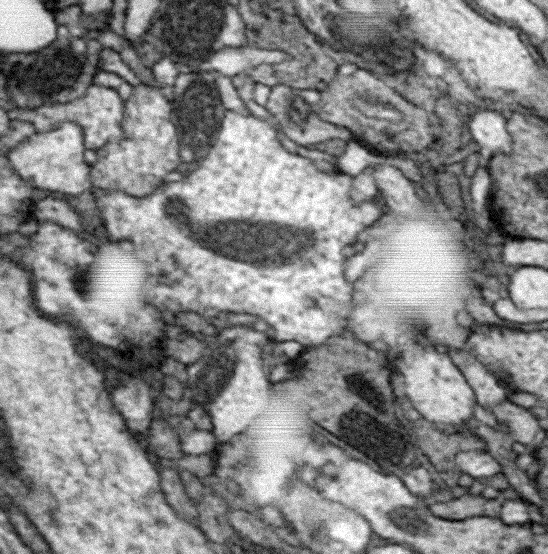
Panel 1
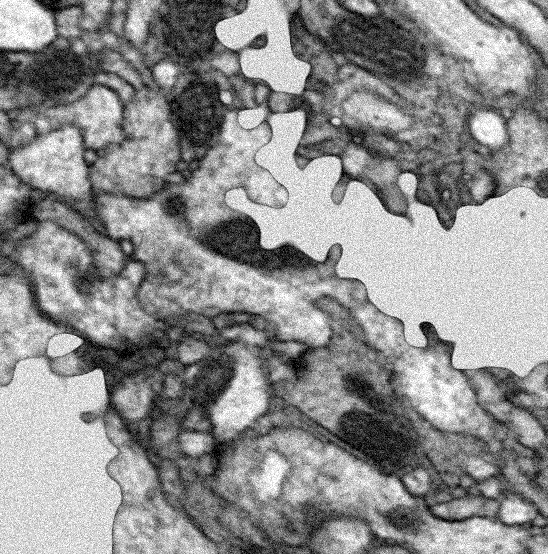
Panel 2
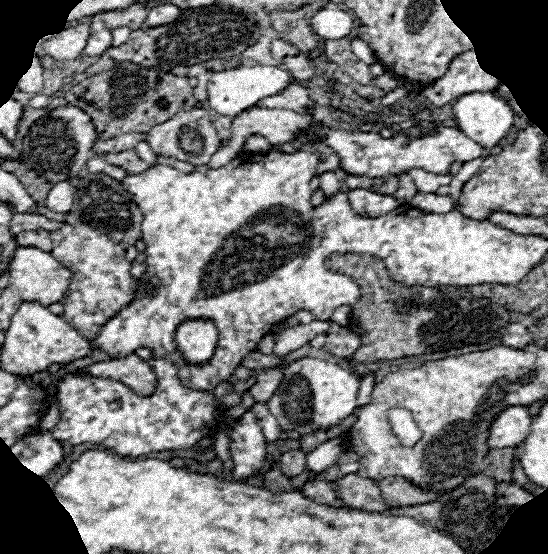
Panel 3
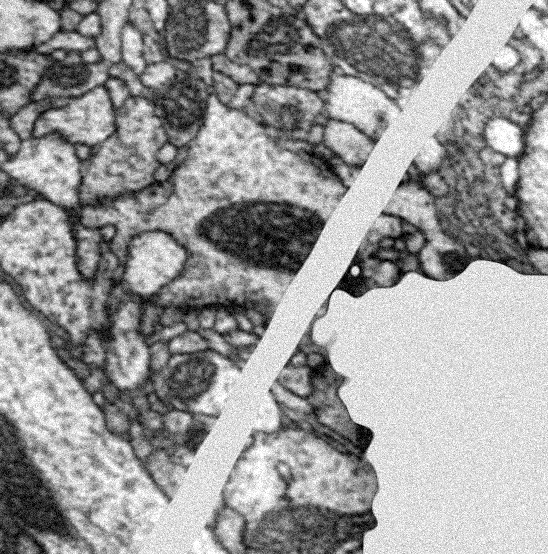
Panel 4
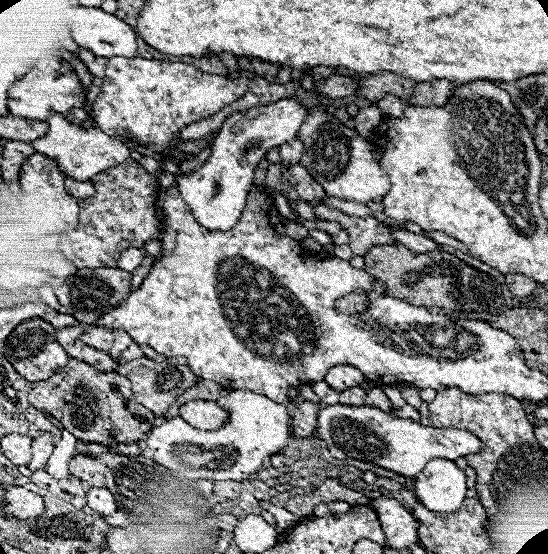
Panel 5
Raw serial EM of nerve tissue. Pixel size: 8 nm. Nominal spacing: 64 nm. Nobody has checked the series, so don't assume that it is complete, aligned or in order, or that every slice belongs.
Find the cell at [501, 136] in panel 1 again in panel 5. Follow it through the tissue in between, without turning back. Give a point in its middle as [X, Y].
[254, 537]

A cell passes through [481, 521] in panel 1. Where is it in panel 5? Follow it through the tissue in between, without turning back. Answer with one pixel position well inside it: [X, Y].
[471, 168]

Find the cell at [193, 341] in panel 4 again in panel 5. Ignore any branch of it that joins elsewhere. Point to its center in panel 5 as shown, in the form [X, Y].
[307, 188]

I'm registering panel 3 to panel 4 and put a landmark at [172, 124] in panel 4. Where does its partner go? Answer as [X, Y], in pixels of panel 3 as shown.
[113, 228]

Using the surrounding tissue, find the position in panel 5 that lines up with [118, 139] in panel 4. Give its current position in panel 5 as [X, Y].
[85, 225]

